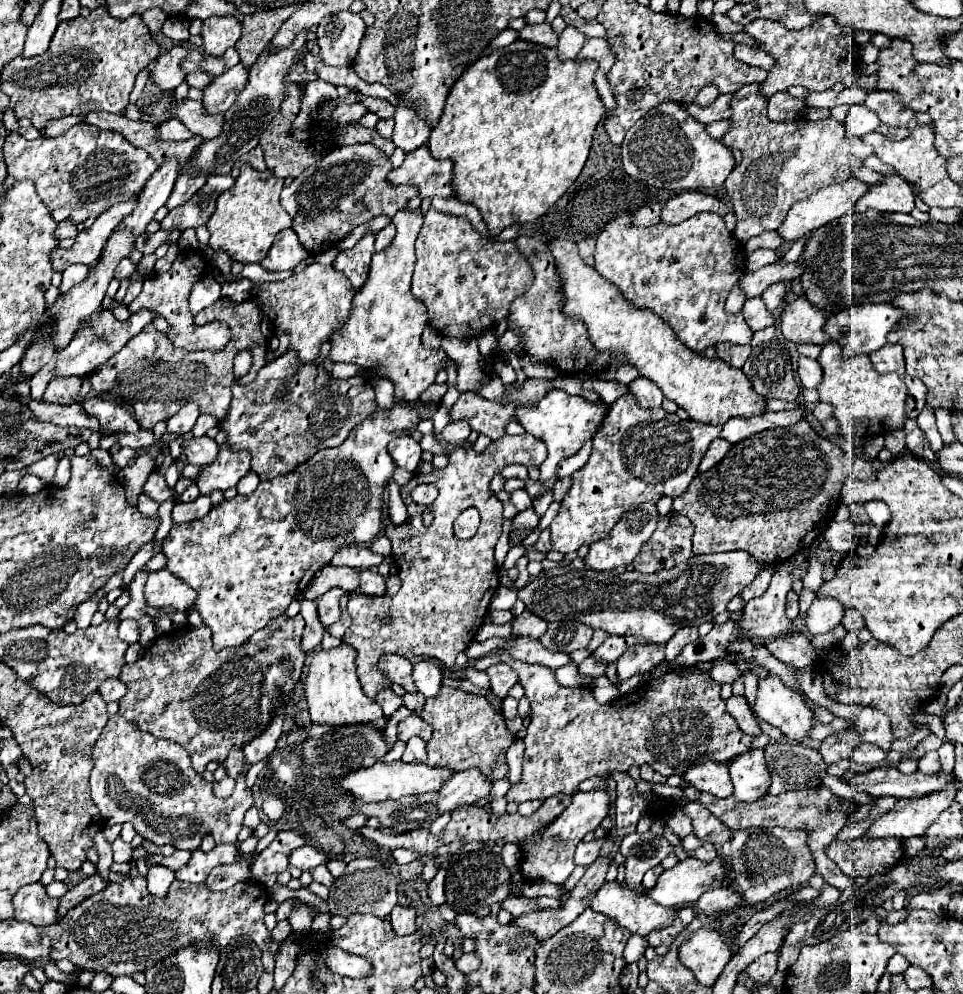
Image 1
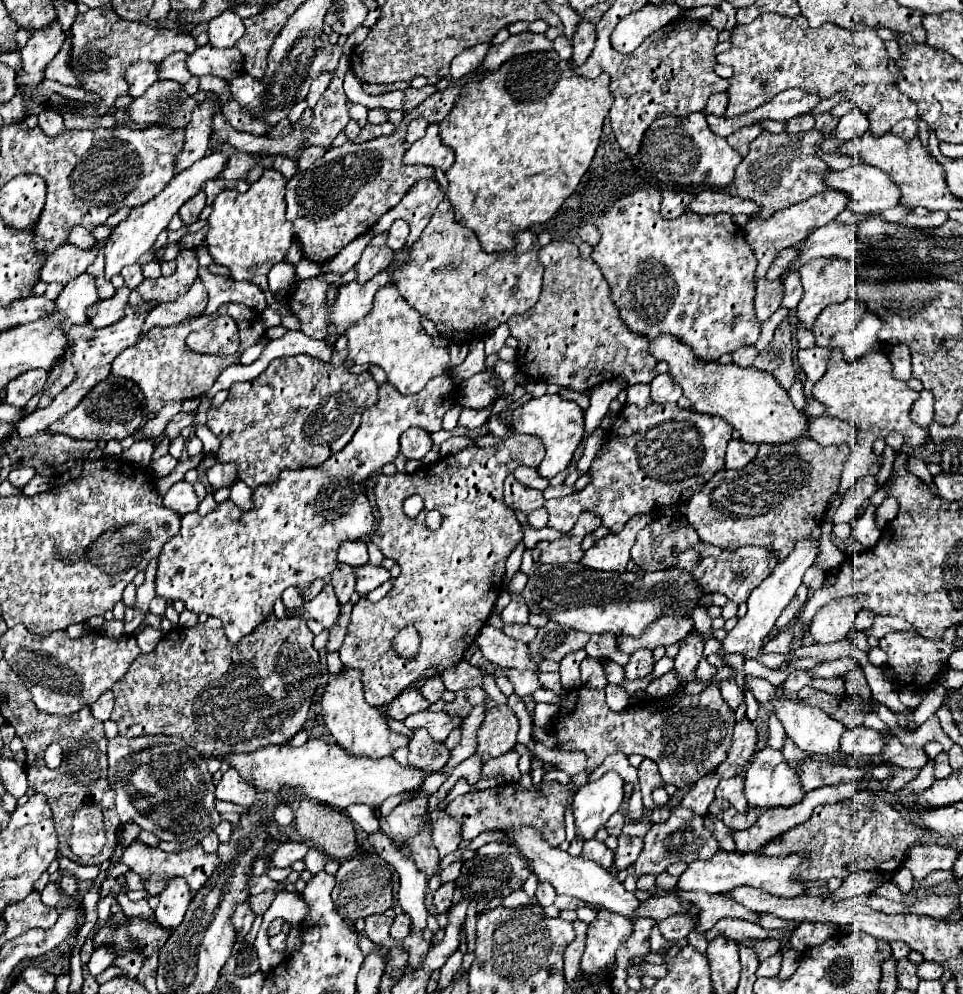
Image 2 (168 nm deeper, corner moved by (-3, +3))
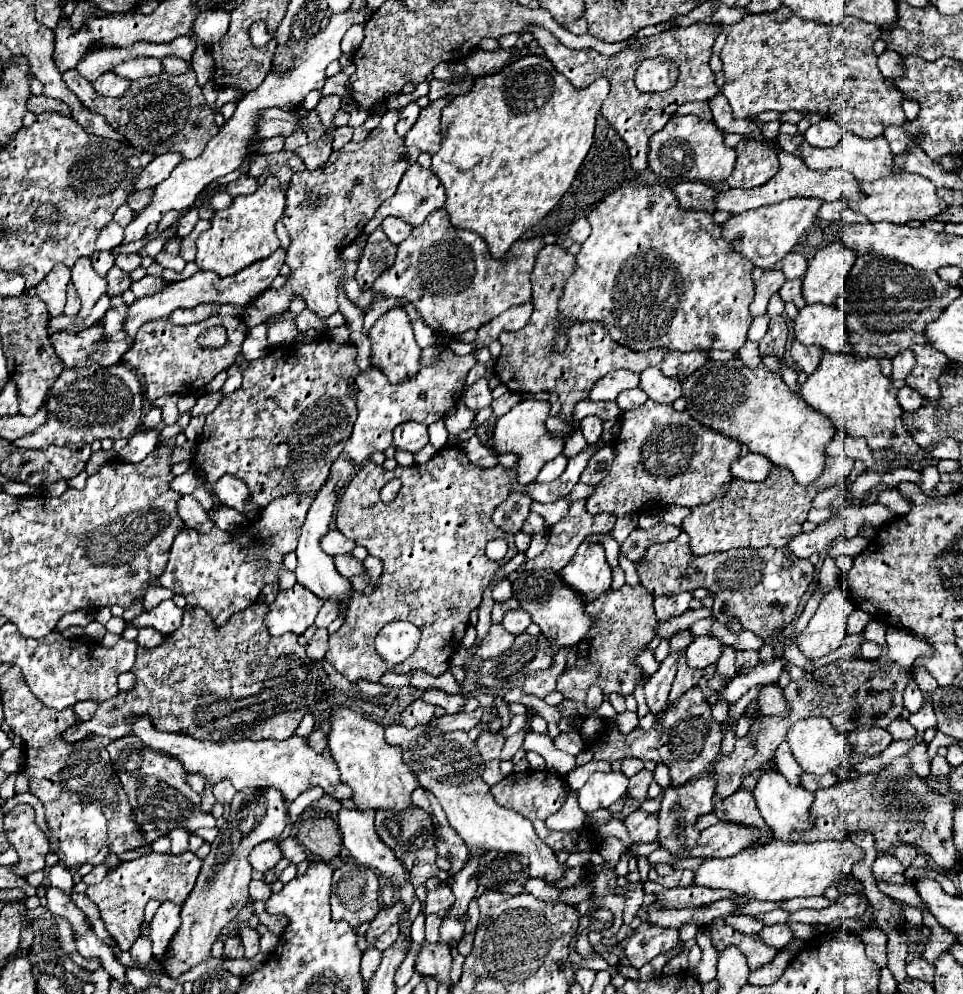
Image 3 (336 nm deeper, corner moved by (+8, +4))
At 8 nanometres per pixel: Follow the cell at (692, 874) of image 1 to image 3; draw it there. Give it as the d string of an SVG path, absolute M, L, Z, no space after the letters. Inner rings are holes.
M774 840L756 850L740 852L732 858L706 858L696 872L696 884L708 888L728 888L730 892L748 896L752 900L784 900L798 896L822 896L828 886L840 882L852 874L856 862L864 858L864 852L850 840L826 840L826 842L780 842Z

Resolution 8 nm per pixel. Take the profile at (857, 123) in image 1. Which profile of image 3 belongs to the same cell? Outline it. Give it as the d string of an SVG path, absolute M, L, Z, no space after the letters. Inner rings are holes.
M822 118L816 126L810 126L804 134L804 138L816 146L816 148L832 148L834 144L838 144L838 140L842 138L844 130L834 122L834 120L828 120L828 118Z

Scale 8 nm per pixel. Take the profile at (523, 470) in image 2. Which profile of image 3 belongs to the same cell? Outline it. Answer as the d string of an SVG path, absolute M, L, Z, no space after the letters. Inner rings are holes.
M560 454L560 456L554 458L552 462L548 462L548 464L540 470L540 474L538 474L538 482L552 482L552 480L556 480L556 478L564 472L566 462L568 462L568 458L566 458L564 454Z

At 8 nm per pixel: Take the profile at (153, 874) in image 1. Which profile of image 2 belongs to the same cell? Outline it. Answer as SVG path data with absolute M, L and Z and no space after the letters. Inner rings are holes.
M179 877L167 881L163 893L159 893L159 905L155 909L159 925L175 929L183 921L189 903L191 903L191 891L187 889L187 883L179 881Z

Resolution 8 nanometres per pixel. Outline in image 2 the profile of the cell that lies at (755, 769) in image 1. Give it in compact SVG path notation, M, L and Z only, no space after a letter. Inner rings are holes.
M763 747L753 755L753 761L745 771L743 793L749 801L749 805L757 805L757 807L787 807L787 805L799 803L805 795L805 791L801 789L799 777L795 775L793 769L787 767L781 751L771 749L771 747Z

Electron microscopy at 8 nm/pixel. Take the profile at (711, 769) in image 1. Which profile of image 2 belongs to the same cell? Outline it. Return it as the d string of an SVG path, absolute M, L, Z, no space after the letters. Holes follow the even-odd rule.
M731 777L731 779L723 779L719 781L717 789L715 789L715 797L727 799L737 811L745 811L747 809L747 799L743 797L743 777Z

